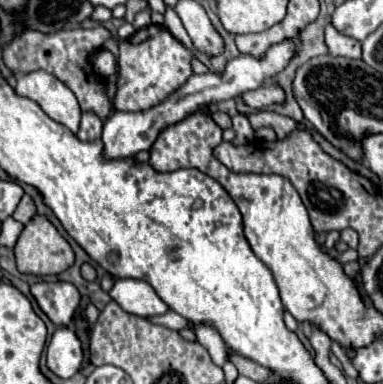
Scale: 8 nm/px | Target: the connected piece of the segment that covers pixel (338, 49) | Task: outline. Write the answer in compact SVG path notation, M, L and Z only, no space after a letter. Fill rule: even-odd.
M332 24L326 26L326 46L332 56L344 56L344 58L360 58L362 56L362 44L350 36L342 36Z

